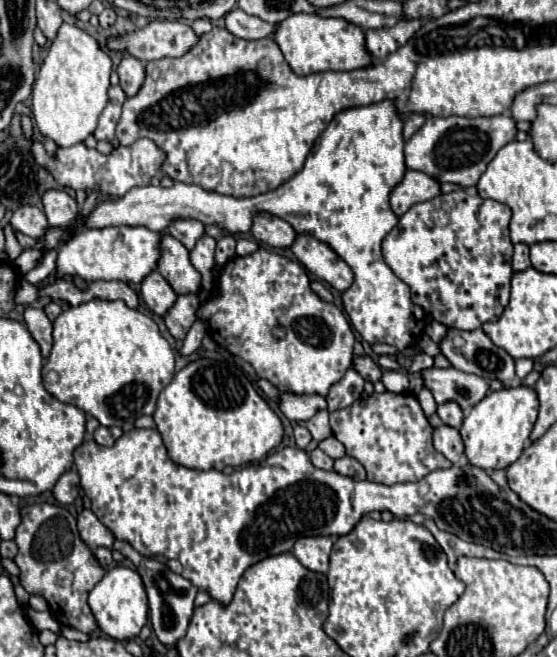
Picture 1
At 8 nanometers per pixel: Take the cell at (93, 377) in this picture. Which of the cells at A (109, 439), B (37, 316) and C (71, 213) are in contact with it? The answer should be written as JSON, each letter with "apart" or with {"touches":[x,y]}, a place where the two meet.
{"A":{"touches":[110,426]},"B":{"touches":[51,340]},"C":"apart"}

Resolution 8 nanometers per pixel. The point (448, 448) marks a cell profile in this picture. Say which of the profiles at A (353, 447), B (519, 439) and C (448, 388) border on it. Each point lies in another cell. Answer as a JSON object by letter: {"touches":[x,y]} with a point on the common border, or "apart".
{"A":{"touches":[439,451]},"B":{"touches":[462,440]},"C":"apart"}

